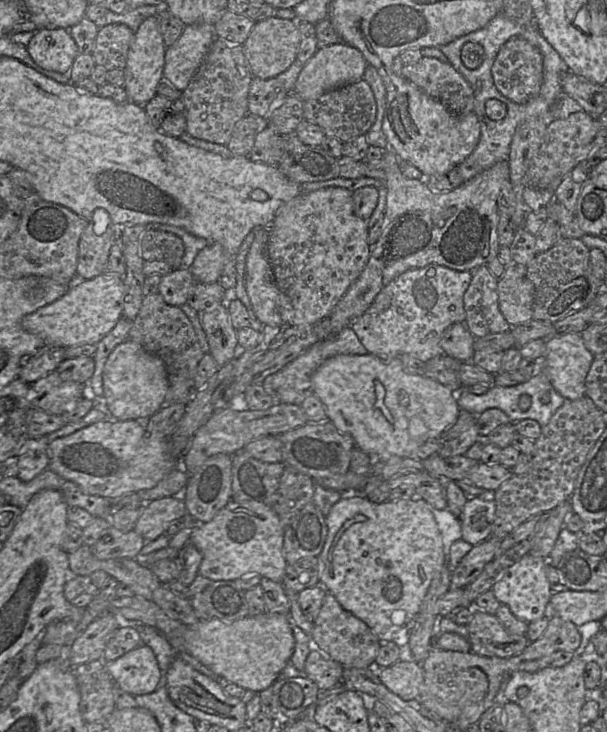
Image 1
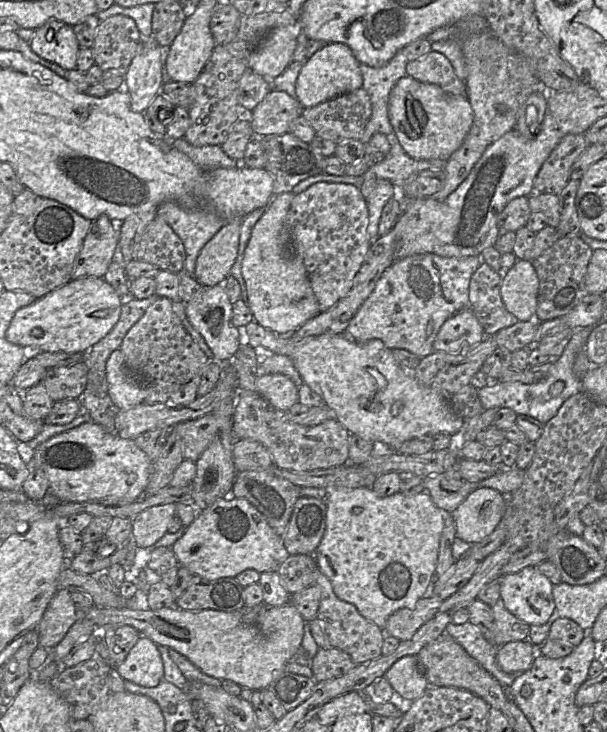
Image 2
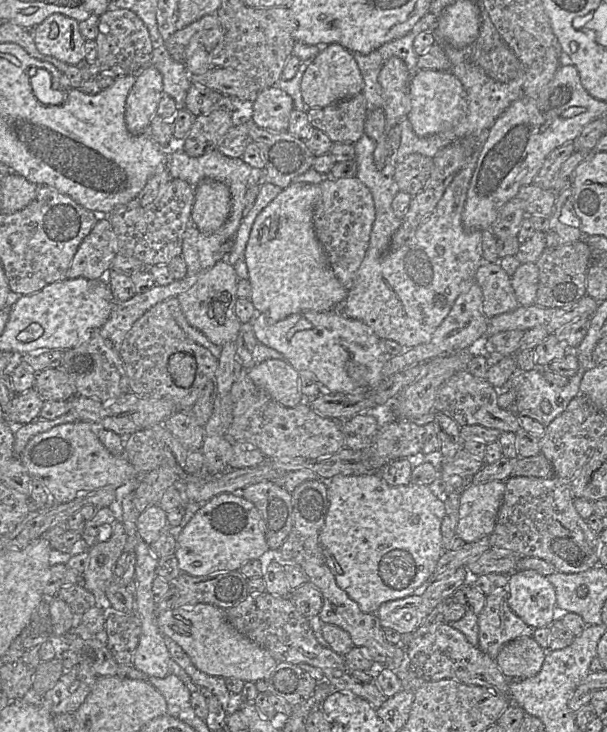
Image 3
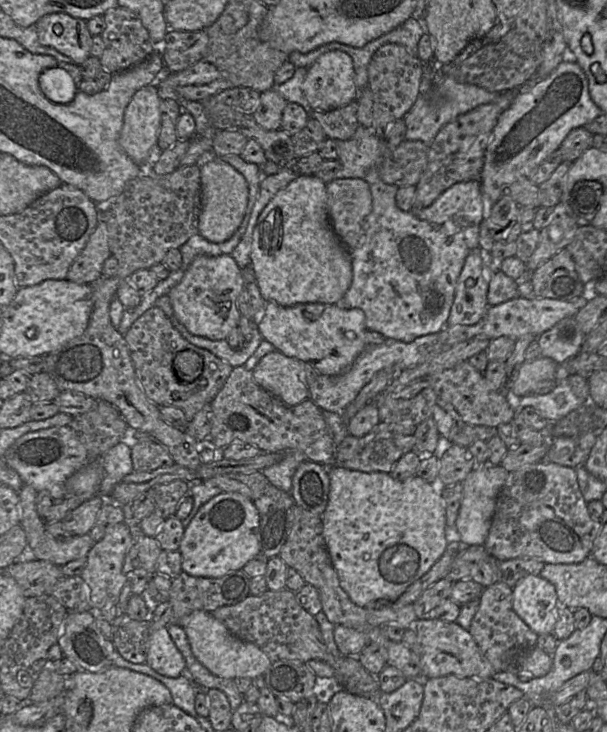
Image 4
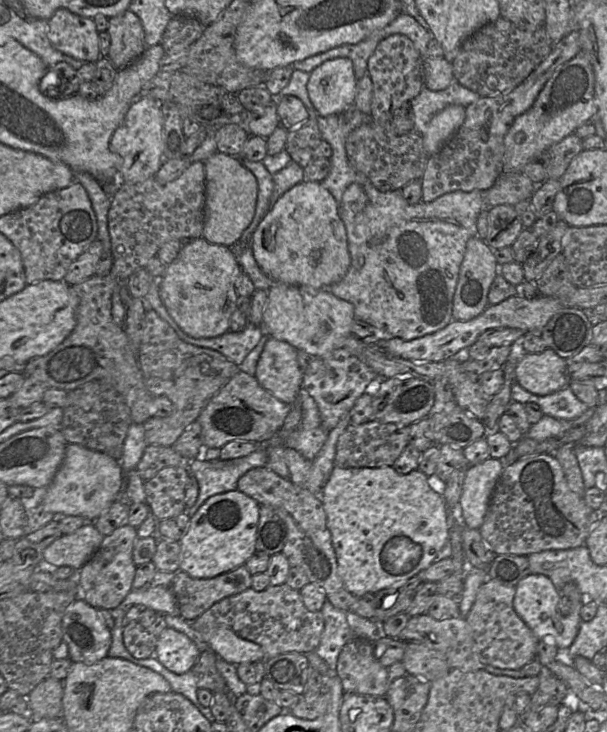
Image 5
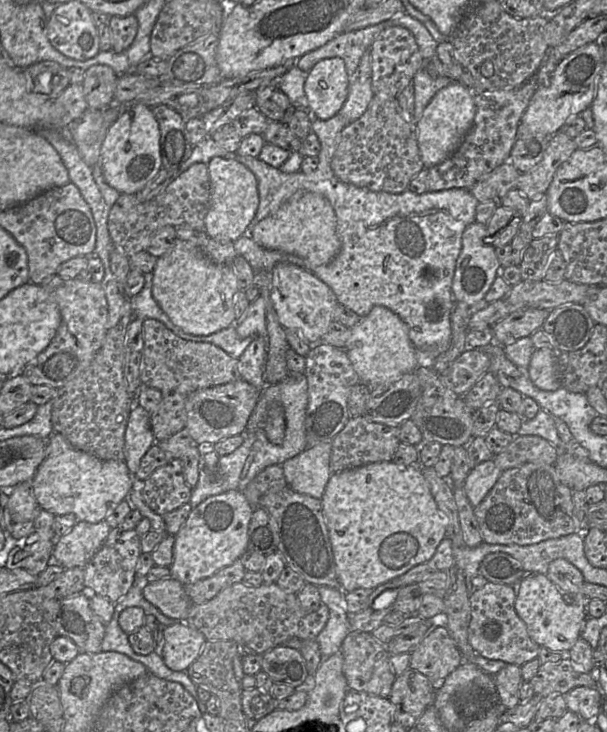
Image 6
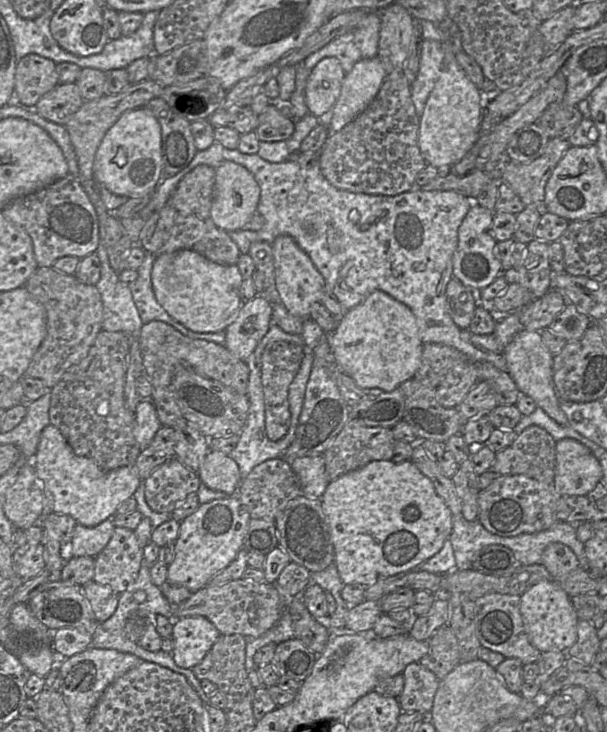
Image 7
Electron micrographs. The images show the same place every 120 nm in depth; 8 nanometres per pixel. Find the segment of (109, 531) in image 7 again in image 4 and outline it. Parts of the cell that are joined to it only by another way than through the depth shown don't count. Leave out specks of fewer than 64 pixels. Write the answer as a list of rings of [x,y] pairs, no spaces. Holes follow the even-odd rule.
[[[24,484],[18,492],[20,499],[20,525],[26,533],[27,544],[38,560],[51,562],[58,566],[86,559],[95,541],[88,534],[73,535],[67,541],[58,541],[46,531],[45,520],[37,509],[37,493],[32,486]]]

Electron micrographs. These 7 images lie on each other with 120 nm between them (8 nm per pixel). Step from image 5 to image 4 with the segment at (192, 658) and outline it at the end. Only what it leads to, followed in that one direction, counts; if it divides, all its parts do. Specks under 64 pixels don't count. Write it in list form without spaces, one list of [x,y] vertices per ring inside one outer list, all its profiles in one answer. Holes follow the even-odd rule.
[[[167,627],[151,630],[145,663],[157,673],[171,678],[179,677],[186,668],[185,659]]]

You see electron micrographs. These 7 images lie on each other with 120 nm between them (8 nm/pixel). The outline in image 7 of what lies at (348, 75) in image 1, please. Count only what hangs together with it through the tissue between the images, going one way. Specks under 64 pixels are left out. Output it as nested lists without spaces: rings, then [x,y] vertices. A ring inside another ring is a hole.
[[[336,57],[321,59],[311,70],[304,90],[310,114],[325,119],[341,92],[345,72]]]

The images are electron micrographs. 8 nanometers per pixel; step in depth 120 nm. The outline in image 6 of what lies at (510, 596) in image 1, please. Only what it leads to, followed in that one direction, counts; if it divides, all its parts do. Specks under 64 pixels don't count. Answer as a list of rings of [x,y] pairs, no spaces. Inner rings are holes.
[[[564,558],[552,561],[547,574],[527,573],[518,582],[515,611],[525,623],[528,634],[535,643],[554,652],[569,652],[574,646],[588,618],[588,599],[582,593],[583,584],[581,571]],[[562,591],[573,599],[572,604],[566,604]]]

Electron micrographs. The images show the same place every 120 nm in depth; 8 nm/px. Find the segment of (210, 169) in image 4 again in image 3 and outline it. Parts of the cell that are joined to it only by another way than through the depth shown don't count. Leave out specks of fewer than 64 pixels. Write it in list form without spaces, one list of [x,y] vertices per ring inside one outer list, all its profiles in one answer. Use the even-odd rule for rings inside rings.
[[[206,178],[195,190],[191,223],[203,234],[210,235],[226,222],[231,209],[229,188],[222,182]]]

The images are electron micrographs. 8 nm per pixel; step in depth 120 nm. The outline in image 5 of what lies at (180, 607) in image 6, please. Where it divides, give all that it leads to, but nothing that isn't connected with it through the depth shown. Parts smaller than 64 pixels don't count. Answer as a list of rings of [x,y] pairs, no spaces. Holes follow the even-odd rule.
[[[144,586],[132,589],[117,608],[127,611],[133,605],[144,605],[157,613],[179,616],[176,598],[169,587]]]

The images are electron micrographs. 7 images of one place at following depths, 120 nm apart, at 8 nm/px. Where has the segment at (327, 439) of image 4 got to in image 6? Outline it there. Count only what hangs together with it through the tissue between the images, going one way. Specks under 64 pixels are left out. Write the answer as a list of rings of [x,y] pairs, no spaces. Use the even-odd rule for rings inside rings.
[[[242,378],[213,387],[195,391],[187,402],[187,422],[191,437],[198,443],[213,444],[230,436],[244,434],[249,418],[261,395],[261,389]]]

